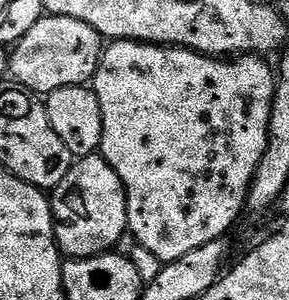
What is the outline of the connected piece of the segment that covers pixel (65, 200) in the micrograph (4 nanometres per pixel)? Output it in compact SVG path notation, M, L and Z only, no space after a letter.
M93 154L73 163L70 174L58 182L58 186L51 189L52 219L56 221L56 245L65 257L74 260L85 260L88 256L103 256L106 252L113 251L118 238L128 231L128 203L122 182L118 174L104 161L104 157Z

